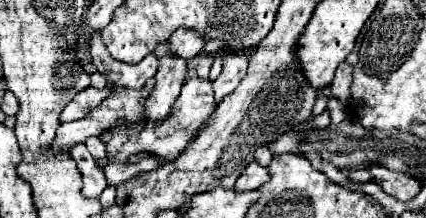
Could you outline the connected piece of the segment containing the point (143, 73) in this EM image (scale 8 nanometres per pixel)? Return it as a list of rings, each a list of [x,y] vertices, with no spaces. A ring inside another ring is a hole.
[[[101,32],[91,34],[89,46],[91,46],[93,66],[97,68],[97,72],[101,72],[107,78],[107,86],[113,92],[119,92],[119,90],[125,90],[125,88],[140,90],[144,87],[146,81],[154,77],[157,72],[159,60],[155,54],[149,54],[147,58],[143,58],[141,62],[137,62],[133,66],[115,60],[107,52],[107,48],[101,40]]]

